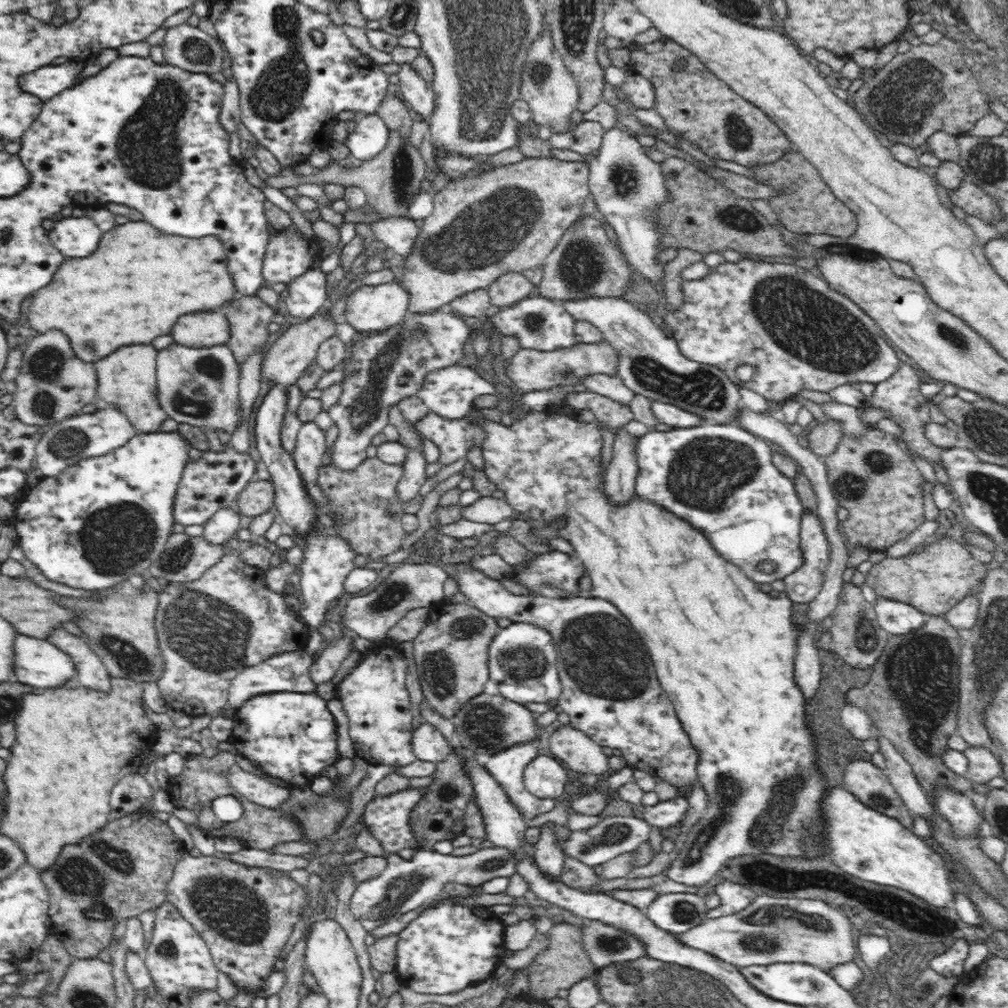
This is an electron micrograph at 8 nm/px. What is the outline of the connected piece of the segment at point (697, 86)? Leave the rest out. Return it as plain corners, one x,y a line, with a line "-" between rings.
667,39
641,45
634,43
629,48
632,60
631,72
640,74
654,85
656,98
654,110
665,120
666,127
670,128
670,132
682,132
688,140
706,148
708,152
704,153
710,154
710,158
730,160
742,166
755,167
775,163
784,154
784,150
787,153
794,149
786,134
766,113
732,91
687,48

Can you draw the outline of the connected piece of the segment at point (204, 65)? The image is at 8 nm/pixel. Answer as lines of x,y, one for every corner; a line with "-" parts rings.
187,22
169,28
163,42
165,63
192,73
218,76
229,54
218,38
213,38

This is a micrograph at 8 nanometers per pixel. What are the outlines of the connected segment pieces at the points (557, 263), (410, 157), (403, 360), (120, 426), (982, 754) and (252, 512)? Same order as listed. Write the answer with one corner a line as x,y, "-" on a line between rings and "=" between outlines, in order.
584,218
566,228
554,250
548,254
543,267
544,278
540,281
540,294
556,302
572,302
574,299
588,299
588,296
622,296
630,282
630,268
624,262
624,255
620,256
620,251
612,246
598,218
=
390,131
390,136
386,147
374,158
362,161
361,165
354,169
344,168
338,164
330,162
325,167
315,169
314,173
307,176
296,175
293,167
283,168
280,174
268,177
265,184
269,187
283,189
285,187
296,187
305,183
314,184
340,184
340,186
358,186
367,196
366,204
374,208
378,219
402,216
410,217
408,207
414,200
414,195
426,185
426,164
420,155
418,148
410,144
408,137
403,139
403,135
=
454,312
411,313
401,323
379,333
358,335
352,348
352,356
345,370
346,377
341,382
342,394
334,406
328,410
330,418
338,427
338,436
332,448
332,462
342,470
354,470
366,460
366,448
371,444
373,436
383,432
389,423
390,406
396,406
404,398
416,396
428,372
460,365
466,358
466,340
470,340
472,328
=
110,404
98,409
95,413
81,414
75,417
66,417
51,425
49,430
43,431
36,444
35,462
44,476
56,476
62,470
80,462
80,459
89,459
104,456
116,448
125,445
132,436
140,431
136,430
118,408
=
968,747
963,751
964,756
968,759
969,767
966,776
980,784
986,784
996,776
1002,777
1002,766
994,758
992,749
984,747
=
252,479
237,496
239,514
245,521
260,516
275,504
275,490
270,480

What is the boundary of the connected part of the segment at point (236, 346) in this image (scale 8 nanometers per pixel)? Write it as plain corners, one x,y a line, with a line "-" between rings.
245,295
228,303
230,338
227,346
241,365
248,356
262,350
268,341
268,324
275,312
257,295

